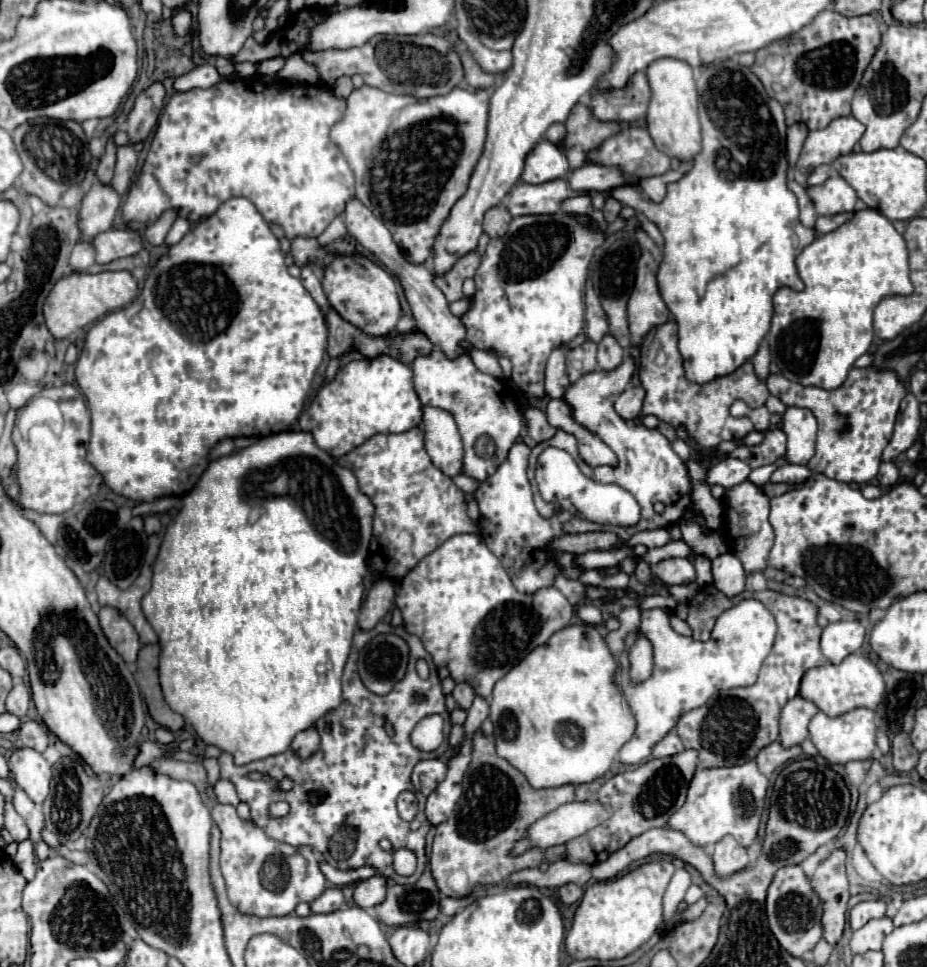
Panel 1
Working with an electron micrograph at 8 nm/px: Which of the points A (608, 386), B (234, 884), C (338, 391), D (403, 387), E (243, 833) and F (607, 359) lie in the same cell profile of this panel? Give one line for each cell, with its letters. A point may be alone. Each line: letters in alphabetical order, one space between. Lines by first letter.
A
B E
C D
F

